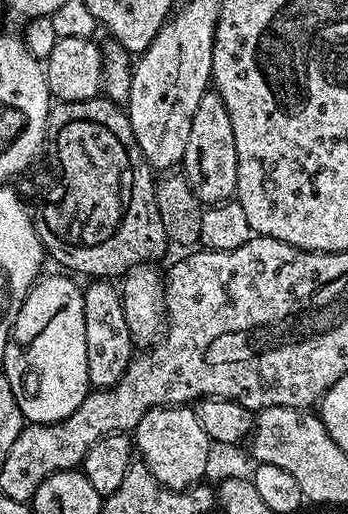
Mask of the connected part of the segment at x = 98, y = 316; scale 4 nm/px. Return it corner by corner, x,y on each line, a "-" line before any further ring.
93,282
90,288
84,289
85,297
83,298
83,322
87,330
87,374
89,375
90,385
94,389
110,388
123,378
130,360
135,355
135,345
133,336
127,330
125,311
121,306
121,295
116,287
113,288
109,282

